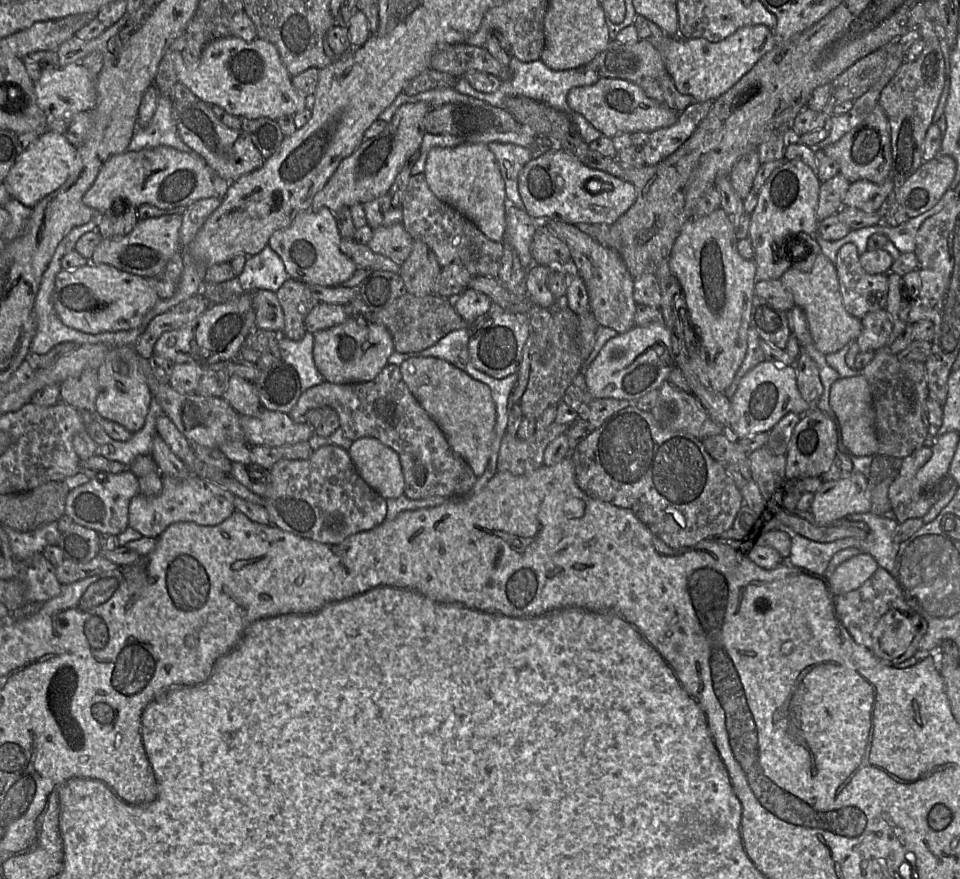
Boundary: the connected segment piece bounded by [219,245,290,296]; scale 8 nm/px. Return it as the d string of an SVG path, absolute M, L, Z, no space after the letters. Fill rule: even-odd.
M267 245L258 254L247 257L241 274L231 281L219 283L219 286L232 296L256 290L276 293L289 278L282 259Z

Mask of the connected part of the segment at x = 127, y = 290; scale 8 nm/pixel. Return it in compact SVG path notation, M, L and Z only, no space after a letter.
M90 261L74 270L62 269L53 290L54 307L60 320L70 328L89 334L137 328L159 300L147 278Z

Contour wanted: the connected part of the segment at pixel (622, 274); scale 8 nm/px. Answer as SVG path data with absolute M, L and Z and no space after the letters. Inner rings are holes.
M560 220L541 221L569 247L575 271L584 281L589 296L589 309L600 326L614 329L617 334L635 326L637 303L633 297L634 279L619 253L583 232L579 226Z

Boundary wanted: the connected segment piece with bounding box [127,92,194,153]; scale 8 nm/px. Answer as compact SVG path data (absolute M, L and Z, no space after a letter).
M158 92L157 107L151 121L145 127L136 127L127 147L128 151L167 146L181 152L194 153L178 134L171 116L172 104L171 99L159 95Z

